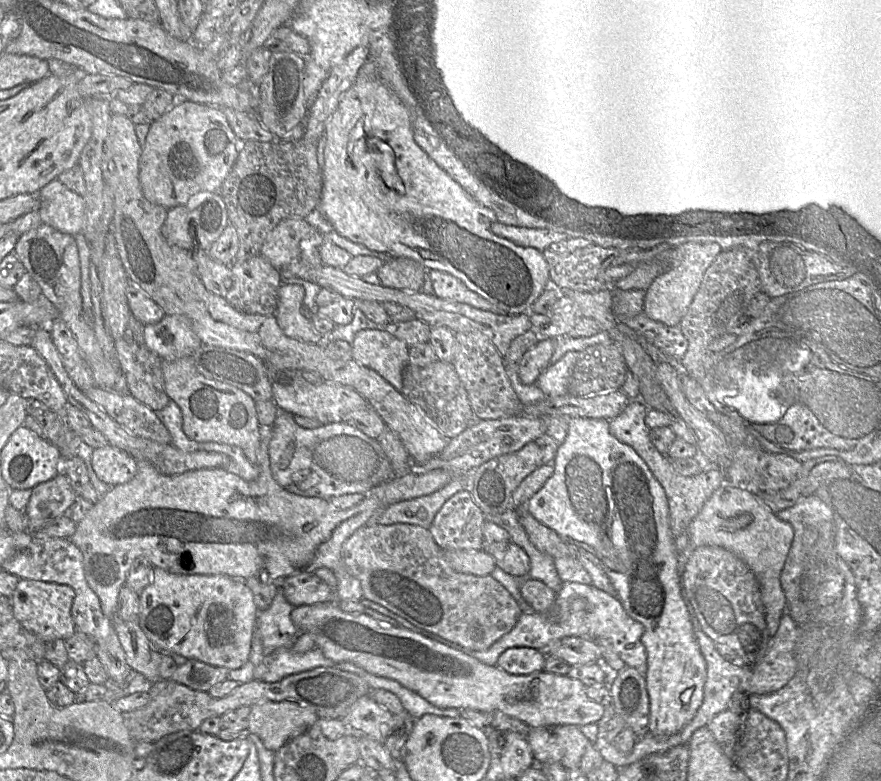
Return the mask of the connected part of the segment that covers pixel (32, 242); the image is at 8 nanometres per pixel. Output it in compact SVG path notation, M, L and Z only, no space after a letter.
M41 223L38 227L19 236L13 253L38 283L42 294L59 311L65 307L75 307L78 314L82 314L81 270L78 247L74 236Z

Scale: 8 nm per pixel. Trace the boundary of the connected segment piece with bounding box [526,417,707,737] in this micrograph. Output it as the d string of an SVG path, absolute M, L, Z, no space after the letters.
M568 418L567 436L558 446L552 463L553 474L529 499L526 511L574 548L574 558L576 551L589 553L613 584L627 614L644 626L641 641L647 654L645 680L650 702L649 733L660 737L672 735L688 724L700 707L707 670L682 599L678 551L670 528L665 491L636 451L611 435L606 419Z

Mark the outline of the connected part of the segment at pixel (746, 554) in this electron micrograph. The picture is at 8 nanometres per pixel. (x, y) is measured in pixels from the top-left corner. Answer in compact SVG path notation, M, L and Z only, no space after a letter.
M724 484L704 503L685 533L693 550L707 545L723 547L738 556L752 570L760 586L769 633L775 635L782 616L787 613L780 576L794 537L792 525L777 518L761 502L758 491Z

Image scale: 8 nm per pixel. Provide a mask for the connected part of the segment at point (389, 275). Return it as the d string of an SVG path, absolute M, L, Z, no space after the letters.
M394 257L377 270L382 286L406 292L421 291L425 273L426 268L422 264L404 257Z

